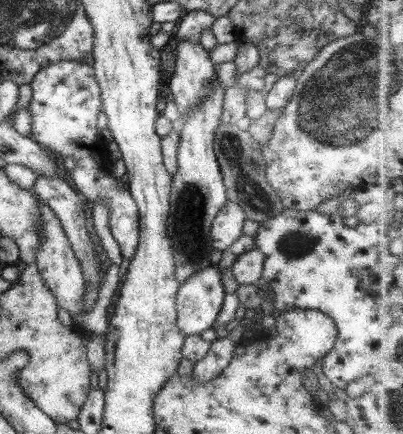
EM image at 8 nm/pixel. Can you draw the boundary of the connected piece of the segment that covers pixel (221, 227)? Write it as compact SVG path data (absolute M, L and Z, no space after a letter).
M231 201L226 202L222 206L222 209L218 210L218 213L214 216L211 223L210 236L212 236L212 240L214 240L214 243L212 243L212 248L222 252L229 249L235 241L243 235L242 226L245 220L246 216L239 205L236 205Z

